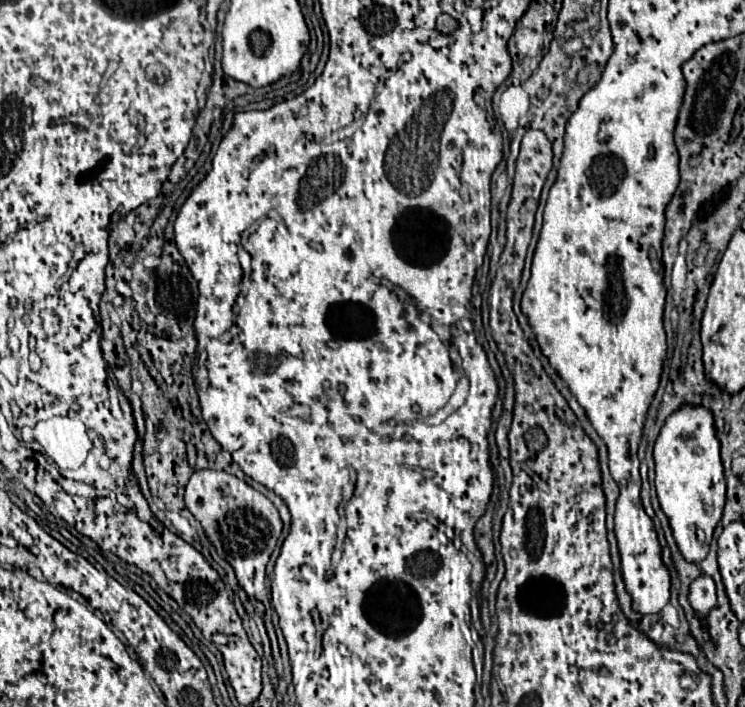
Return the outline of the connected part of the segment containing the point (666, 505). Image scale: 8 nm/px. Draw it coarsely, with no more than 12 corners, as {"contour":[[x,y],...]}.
{"contour":[[714,415],[660,429],[658,501],[686,561],[708,555],[726,505]]}

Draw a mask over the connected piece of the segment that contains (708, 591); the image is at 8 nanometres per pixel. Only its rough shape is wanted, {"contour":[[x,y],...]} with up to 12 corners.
{"contour":[[700,575],[688,601],[700,617],[716,605],[716,583]]}

